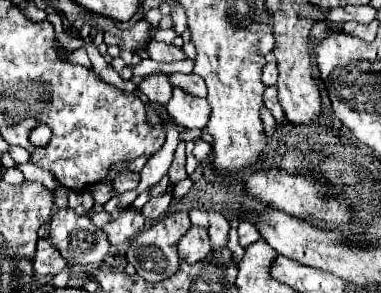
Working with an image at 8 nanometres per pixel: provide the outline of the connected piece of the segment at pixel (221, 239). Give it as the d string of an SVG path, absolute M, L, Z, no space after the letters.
M208 213L208 217L210 217L208 235L210 235L212 249L224 249L228 245L230 225L228 225L228 221L220 213Z

